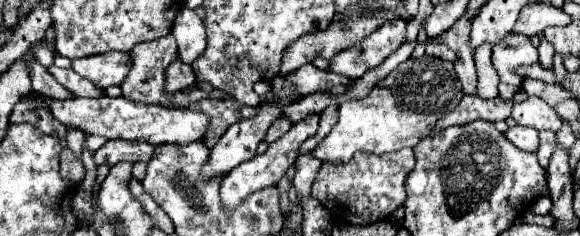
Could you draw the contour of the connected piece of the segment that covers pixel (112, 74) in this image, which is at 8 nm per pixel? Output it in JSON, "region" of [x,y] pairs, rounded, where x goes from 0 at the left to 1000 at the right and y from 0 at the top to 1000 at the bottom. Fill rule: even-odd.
{"region":[[[186,220],[155,246],[124,254],[124,297],[141,331],[155,339],[166,373],[186,373],[197,356],[210,356],[217,305],[224,297],[224,237],[217,220]]]}

